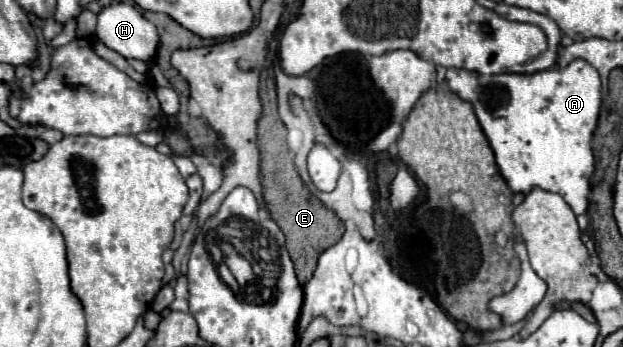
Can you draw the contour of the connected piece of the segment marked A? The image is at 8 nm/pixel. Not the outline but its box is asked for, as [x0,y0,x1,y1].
[447,59,601,215]

